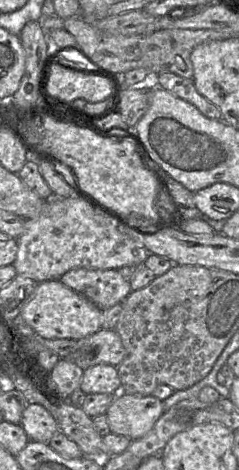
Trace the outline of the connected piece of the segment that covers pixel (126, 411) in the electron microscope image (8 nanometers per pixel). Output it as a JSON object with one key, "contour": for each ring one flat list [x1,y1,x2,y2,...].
{"contour":[[119,393,106,412,110,431,131,441,146,435,165,412,163,402,154,396]]}

